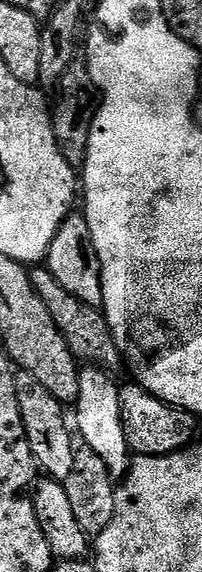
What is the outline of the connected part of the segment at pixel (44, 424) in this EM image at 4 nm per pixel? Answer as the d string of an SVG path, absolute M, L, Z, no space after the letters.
M20 371L16 377L16 396L22 413L22 425L26 429L26 437L30 441L33 460L41 472L49 479L63 481L70 477L70 469L74 469L74 439L73 428L64 420L65 404L60 403L40 384L33 375Z

